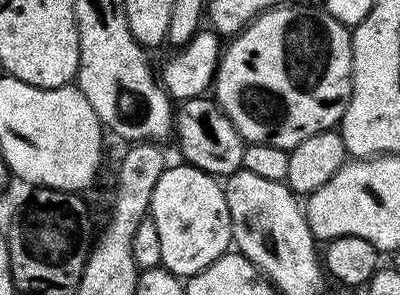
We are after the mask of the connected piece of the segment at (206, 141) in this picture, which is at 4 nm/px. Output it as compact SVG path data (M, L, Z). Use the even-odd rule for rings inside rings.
M211 96L195 97L177 108L174 135L178 137L178 147L183 155L181 158L217 179L236 173L244 164L246 142Z

